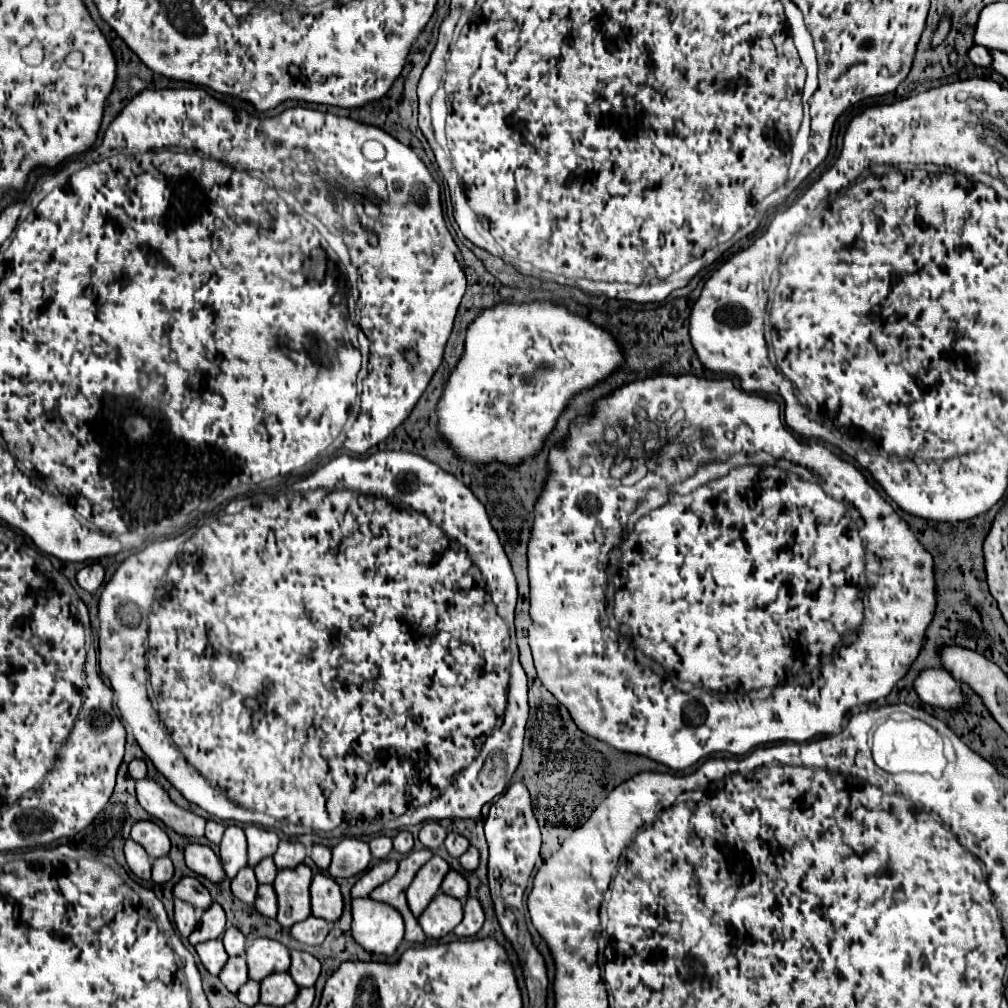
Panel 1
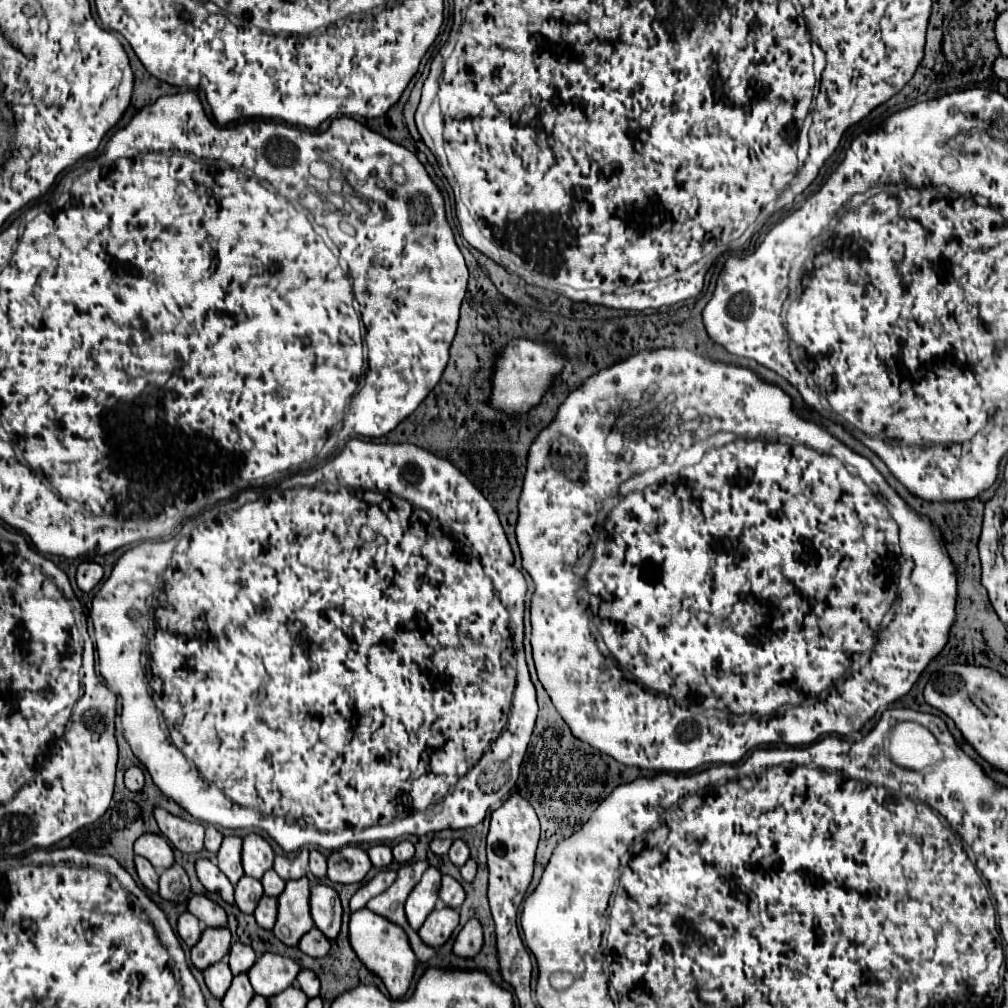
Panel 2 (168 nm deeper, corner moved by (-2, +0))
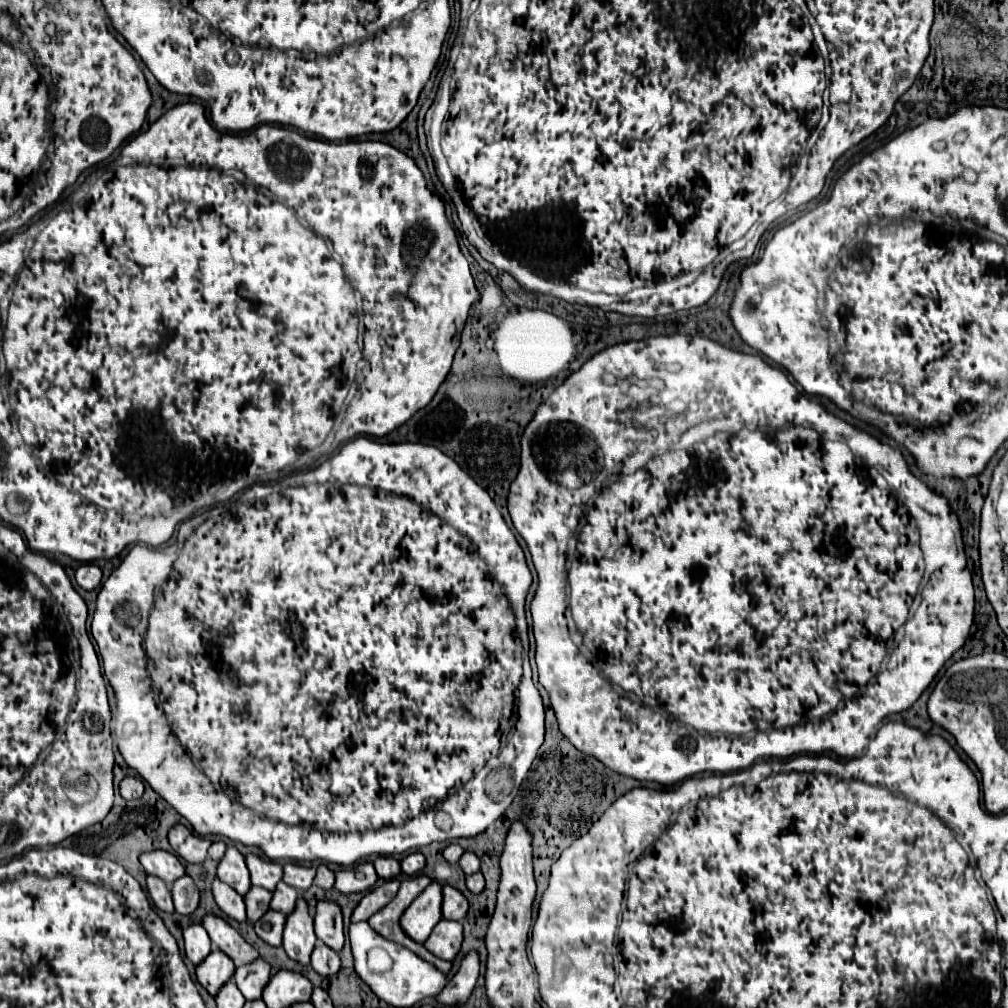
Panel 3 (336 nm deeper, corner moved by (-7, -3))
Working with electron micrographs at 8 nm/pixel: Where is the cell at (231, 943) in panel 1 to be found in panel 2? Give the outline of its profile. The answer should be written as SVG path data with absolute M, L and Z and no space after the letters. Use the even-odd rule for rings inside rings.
M234 943L228 955L228 963L234 975L238 973L248 973L248 969L254 965L256 961L256 953L254 949L250 949L250 945L242 945L242 943Z

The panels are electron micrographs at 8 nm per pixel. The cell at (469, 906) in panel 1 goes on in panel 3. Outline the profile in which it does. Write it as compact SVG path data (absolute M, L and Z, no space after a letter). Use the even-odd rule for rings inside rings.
M471 950L463 956L457 974L447 982L443 992L437 996L439 1002L443 1002L447 1006L465 1002L469 998L469 994L473 992L477 978L479 978L479 952Z

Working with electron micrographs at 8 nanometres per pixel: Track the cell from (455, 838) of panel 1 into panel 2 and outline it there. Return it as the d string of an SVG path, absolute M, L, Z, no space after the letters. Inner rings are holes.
M456 839L456 841L452 843L450 851L448 851L448 857L450 857L450 861L452 861L456 867L462 867L462 865L470 859L470 851L468 851L468 847L466 847L464 841Z

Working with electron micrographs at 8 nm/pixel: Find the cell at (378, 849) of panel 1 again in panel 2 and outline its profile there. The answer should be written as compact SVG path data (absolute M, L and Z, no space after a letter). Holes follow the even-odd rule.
M374 845L368 849L370 861L378 869L386 869L394 859L392 859L392 849L388 845Z

